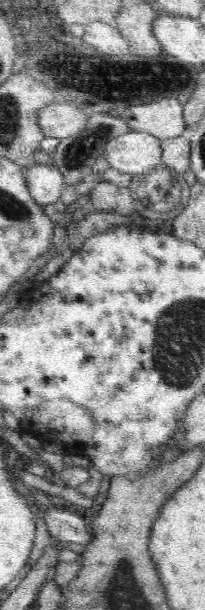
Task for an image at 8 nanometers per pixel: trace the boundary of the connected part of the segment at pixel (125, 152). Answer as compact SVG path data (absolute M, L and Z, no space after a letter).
M129 130L116 137L110 136L103 149L105 150L104 157L113 168L132 176L146 173L147 170L161 164L161 139L143 131Z

